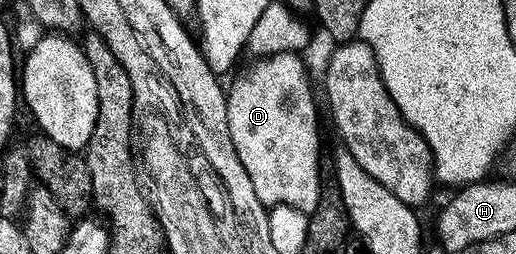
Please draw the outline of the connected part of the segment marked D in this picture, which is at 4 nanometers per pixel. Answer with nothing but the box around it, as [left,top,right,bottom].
[227,52,323,214]

